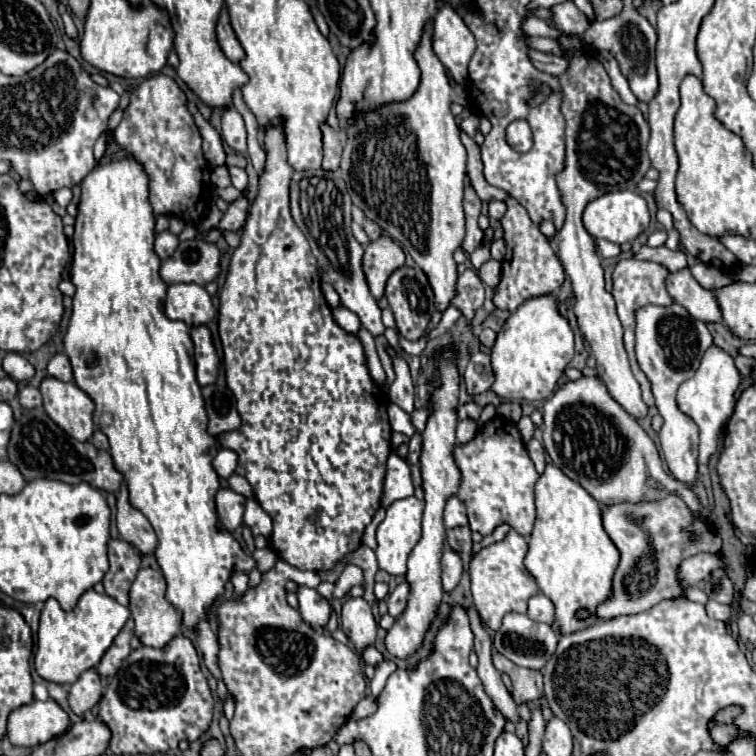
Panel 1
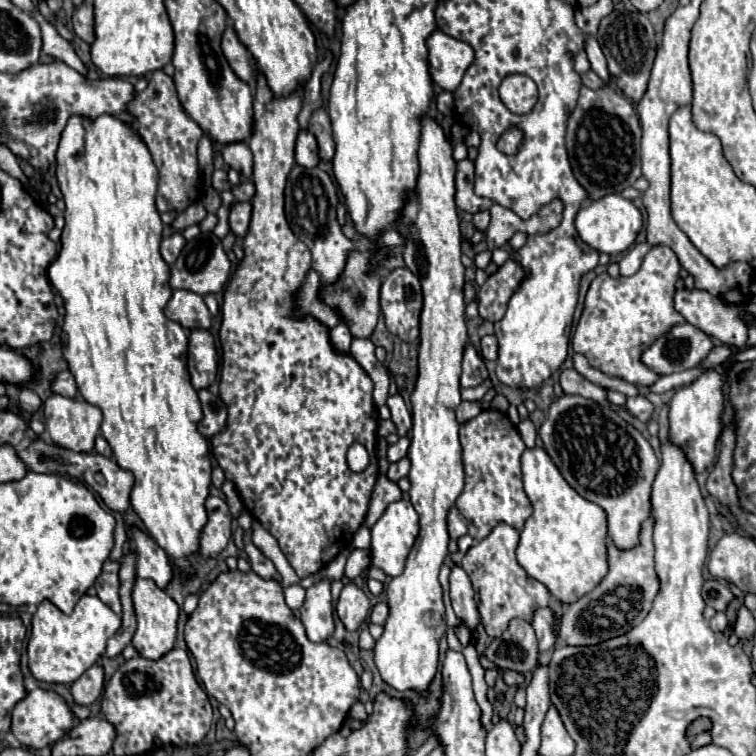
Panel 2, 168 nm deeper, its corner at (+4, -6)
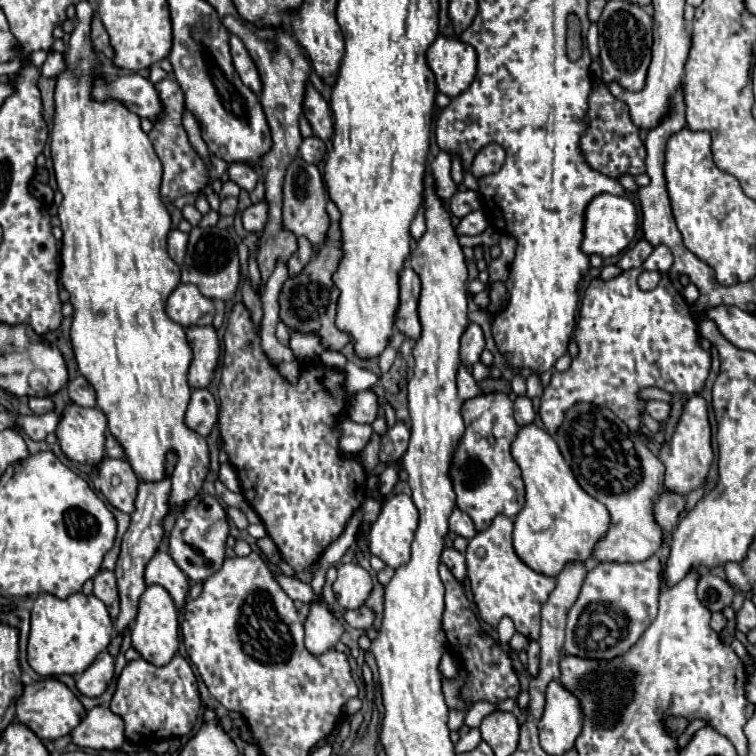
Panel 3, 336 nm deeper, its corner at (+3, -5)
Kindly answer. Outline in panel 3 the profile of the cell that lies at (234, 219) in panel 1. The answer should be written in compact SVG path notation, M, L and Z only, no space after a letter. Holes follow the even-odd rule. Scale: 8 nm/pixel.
M259 202L259 204L251 204L249 208L245 208L241 214L241 222L247 232L261 234L263 226L267 222L267 204Z

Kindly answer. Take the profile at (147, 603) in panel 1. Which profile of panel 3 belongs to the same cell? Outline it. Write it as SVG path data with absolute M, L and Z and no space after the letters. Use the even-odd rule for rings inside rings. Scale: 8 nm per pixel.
M147 586L147 590L141 594L139 600L139 614L135 618L135 624L131 626L131 640L133 648L151 664L163 666L167 664L177 648L179 648L179 620L177 620L177 608L173 598L163 586Z

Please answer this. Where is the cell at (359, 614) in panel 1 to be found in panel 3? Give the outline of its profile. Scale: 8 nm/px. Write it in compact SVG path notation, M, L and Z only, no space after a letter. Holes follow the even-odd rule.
M341 564L333 592L345 610L361 608L371 594L371 576L359 564Z

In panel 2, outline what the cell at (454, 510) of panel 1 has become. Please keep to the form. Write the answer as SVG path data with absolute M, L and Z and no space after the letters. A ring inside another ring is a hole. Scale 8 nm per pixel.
M452 507L448 513L448 533L452 539L458 539L468 533L468 521L460 515L460 511L456 507Z

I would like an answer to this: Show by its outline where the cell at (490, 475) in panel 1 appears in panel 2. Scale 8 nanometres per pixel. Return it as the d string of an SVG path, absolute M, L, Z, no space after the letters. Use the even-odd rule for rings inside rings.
M484 409L480 411L478 417L466 421L460 427L460 443L462 443L466 485L456 501L456 507L470 523L468 533L480 541L500 521L520 531L524 527L524 521L532 515L532 505L522 487L520 457L526 445L518 429L510 423L506 413L500 413L496 409Z

